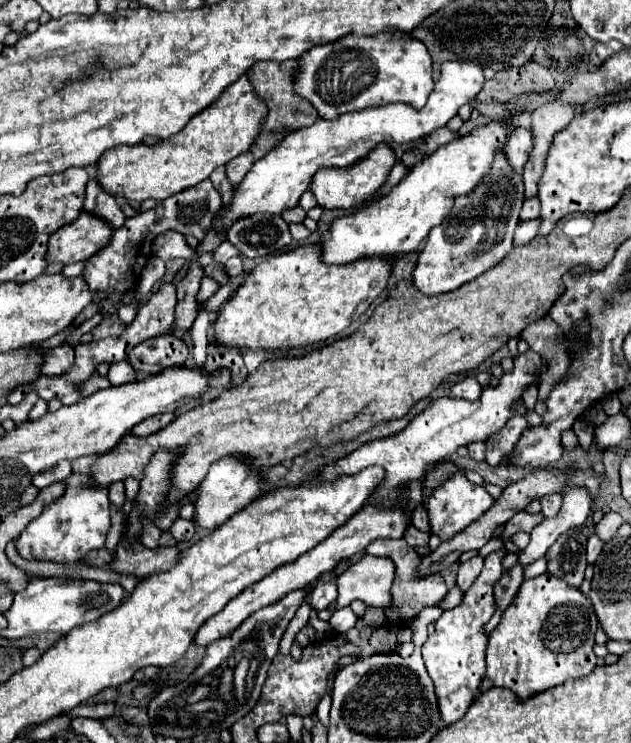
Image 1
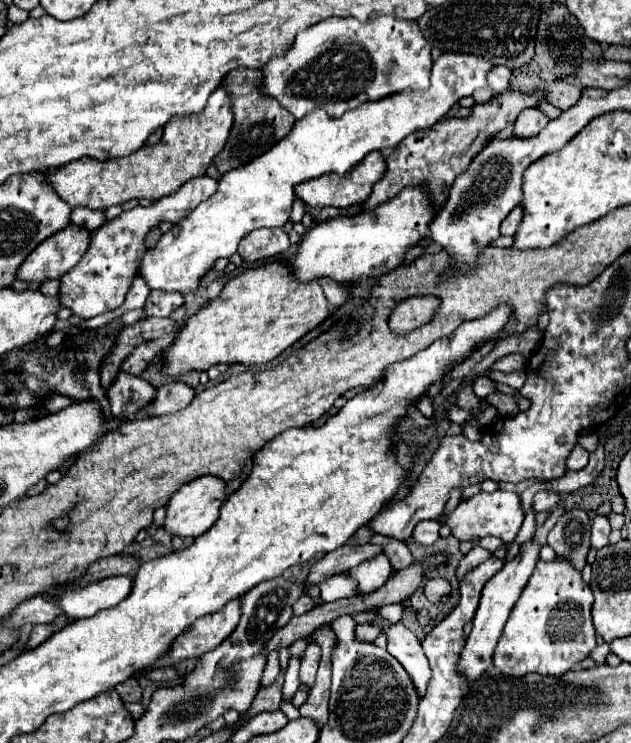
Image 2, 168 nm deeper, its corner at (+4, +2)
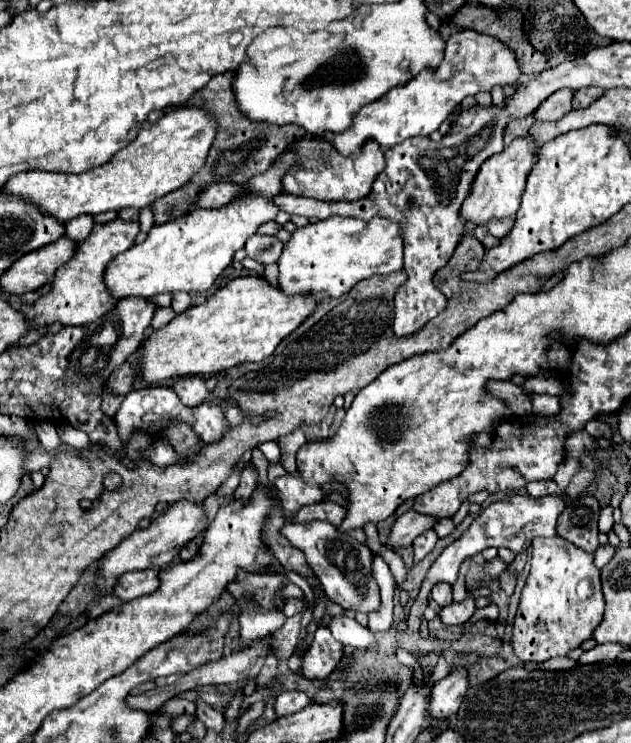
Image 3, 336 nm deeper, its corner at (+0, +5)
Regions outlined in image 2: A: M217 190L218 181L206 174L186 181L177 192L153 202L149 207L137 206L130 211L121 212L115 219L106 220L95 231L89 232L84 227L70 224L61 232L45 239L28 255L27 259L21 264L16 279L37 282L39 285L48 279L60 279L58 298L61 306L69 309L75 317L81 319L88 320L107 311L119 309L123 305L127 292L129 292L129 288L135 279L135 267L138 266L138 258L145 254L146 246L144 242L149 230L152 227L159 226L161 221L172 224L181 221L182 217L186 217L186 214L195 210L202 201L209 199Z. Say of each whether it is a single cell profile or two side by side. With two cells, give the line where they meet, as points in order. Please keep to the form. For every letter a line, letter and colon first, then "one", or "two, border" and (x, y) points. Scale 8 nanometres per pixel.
A: two, border (90, 232), (87, 250), (59, 278)

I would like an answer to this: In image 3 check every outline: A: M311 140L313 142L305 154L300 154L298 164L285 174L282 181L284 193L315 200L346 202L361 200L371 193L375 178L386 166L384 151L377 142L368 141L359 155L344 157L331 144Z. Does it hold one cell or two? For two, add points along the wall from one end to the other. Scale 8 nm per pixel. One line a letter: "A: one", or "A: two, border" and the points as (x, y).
A: one

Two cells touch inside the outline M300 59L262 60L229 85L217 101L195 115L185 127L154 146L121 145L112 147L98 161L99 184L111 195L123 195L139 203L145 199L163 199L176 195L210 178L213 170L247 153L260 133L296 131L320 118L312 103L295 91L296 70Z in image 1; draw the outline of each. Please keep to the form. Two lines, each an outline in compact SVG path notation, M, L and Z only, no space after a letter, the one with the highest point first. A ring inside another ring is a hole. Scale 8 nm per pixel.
M288 59L286 61L262 60L255 63L247 75L252 80L253 88L258 95L268 104L269 112L265 122L261 126L260 133L280 132L288 133L296 131L300 127L310 125L320 118L317 109L313 108L312 103L298 95L295 91L296 70L300 64L300 59Z
M247 74L229 85L217 101L195 115L185 127L169 139L162 139L154 146L121 145L112 147L98 161L99 184L111 195L123 195L139 203L145 199L163 199L176 195L197 183L210 178L213 170L224 167L231 159L247 153L256 142L263 122L268 116L266 101L253 88Z

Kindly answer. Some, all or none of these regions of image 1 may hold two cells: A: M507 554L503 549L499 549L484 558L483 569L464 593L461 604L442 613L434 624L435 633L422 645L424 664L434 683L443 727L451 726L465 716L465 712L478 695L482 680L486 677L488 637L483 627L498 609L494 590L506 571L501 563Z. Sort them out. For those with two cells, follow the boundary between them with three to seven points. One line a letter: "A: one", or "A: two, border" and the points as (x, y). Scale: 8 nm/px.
A: one

